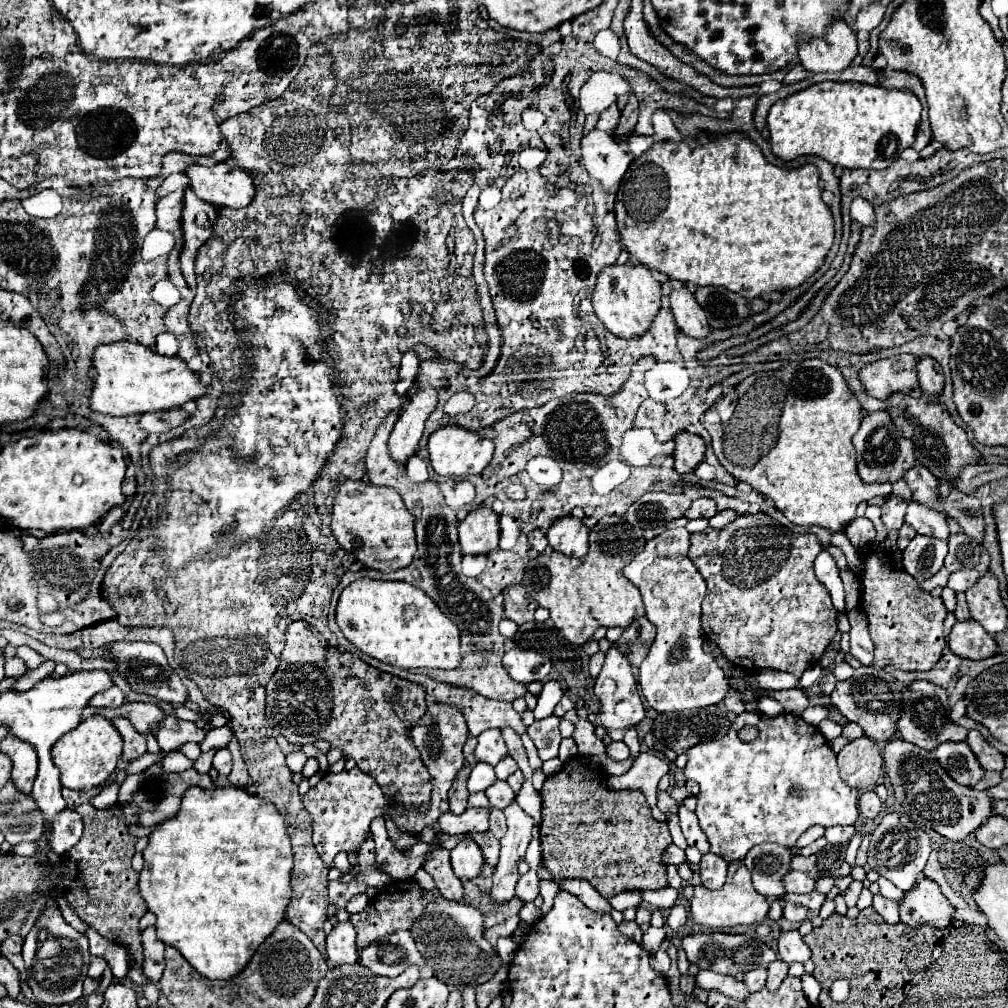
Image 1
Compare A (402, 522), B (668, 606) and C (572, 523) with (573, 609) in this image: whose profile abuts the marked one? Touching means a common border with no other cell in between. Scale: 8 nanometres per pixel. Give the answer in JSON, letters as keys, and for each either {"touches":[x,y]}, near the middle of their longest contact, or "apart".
{"A":"apart","B":{"touches":[632,582]},"C":{"touches":[573,556]}}

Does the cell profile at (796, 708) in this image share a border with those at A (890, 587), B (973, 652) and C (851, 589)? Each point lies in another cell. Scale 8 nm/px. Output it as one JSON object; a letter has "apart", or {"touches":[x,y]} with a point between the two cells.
{"A":"apart","B":"apart","C":"apart"}

